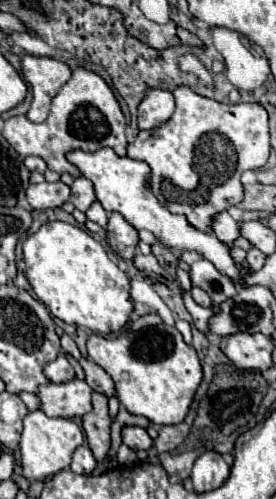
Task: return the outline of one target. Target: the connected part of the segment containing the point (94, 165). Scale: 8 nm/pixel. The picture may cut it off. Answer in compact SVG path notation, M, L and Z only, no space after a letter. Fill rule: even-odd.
M103 147L95 153L87 153L87 151L71 151L67 155L67 159L79 167L79 171L95 185L95 195L99 199L99 203L103 205L103 209L107 213L117 211L121 213L135 229L147 229L155 235L155 239L167 247L167 249L177 249L177 251L195 251L197 255L201 255L203 259L211 261L223 275L227 275L233 285L245 285L245 277L253 275L253 271L249 269L249 265L245 267L237 267L237 261L231 257L229 245L225 245L223 241L219 241L215 235L205 233L195 229L193 225L189 225L185 215L177 215L177 213L169 213L169 209L165 209L157 197L153 197L153 191L149 189L149 165L145 165L145 161L135 161L129 157L119 157L113 149Z

